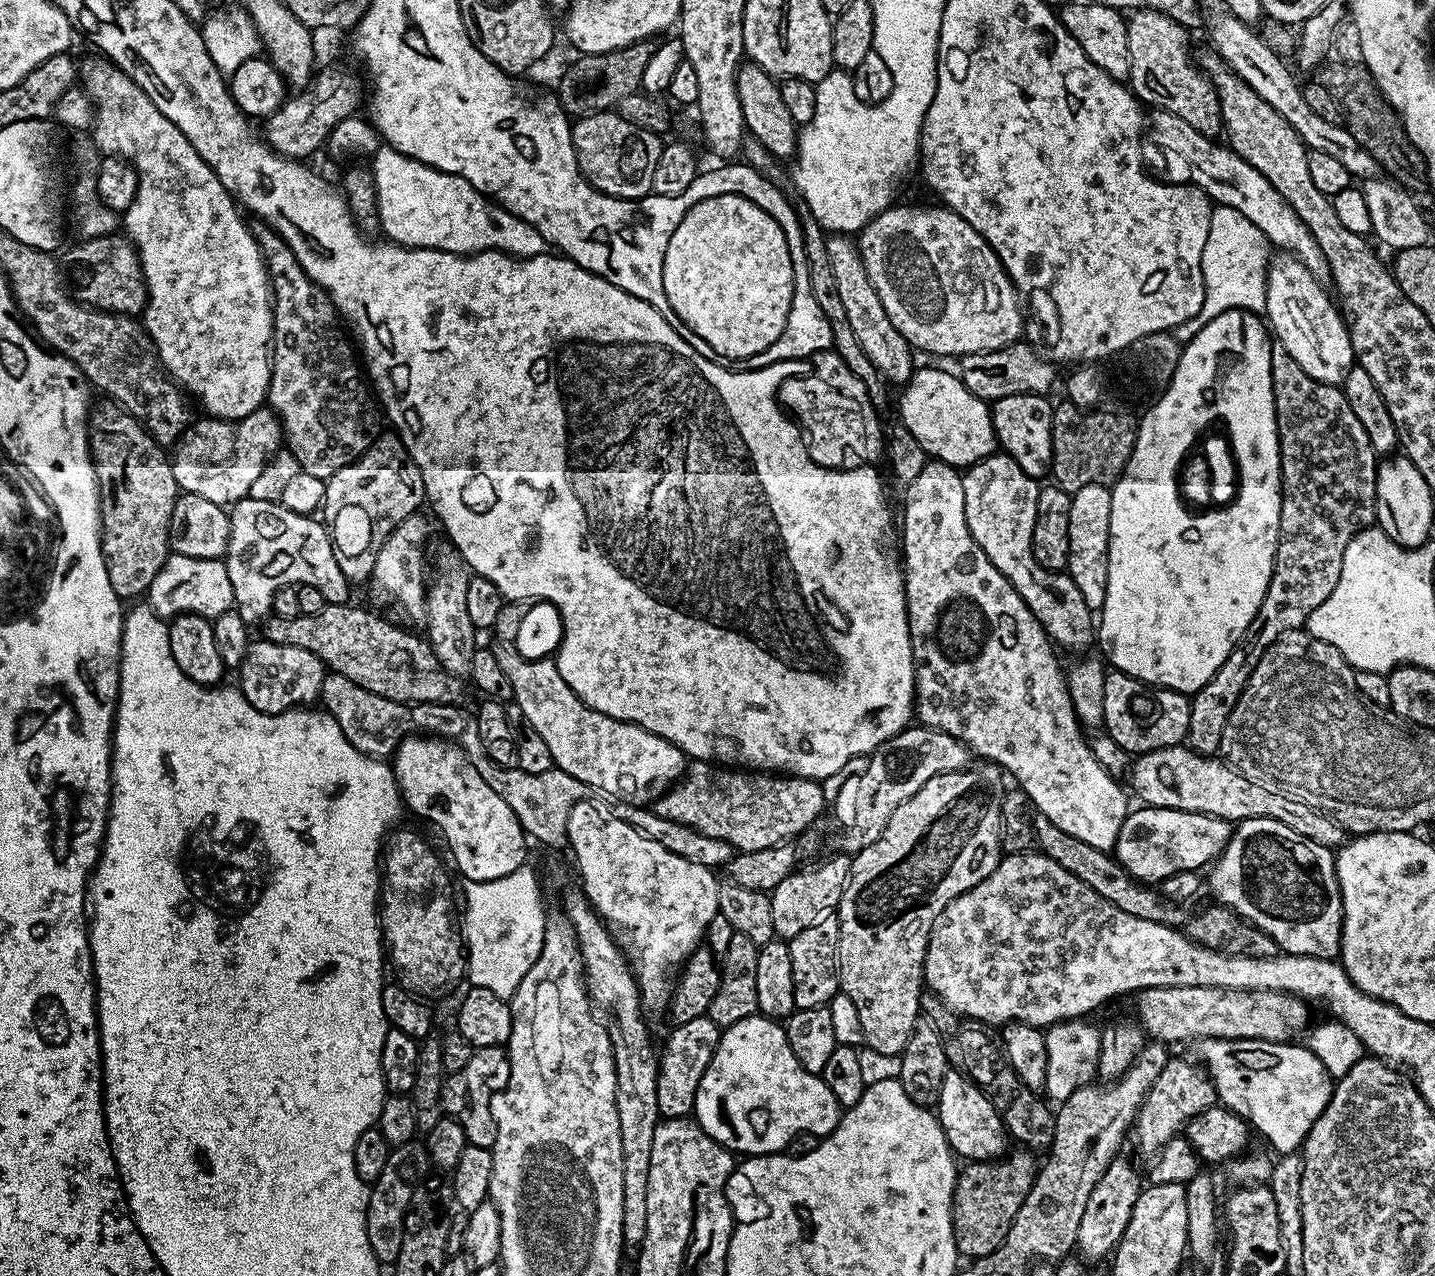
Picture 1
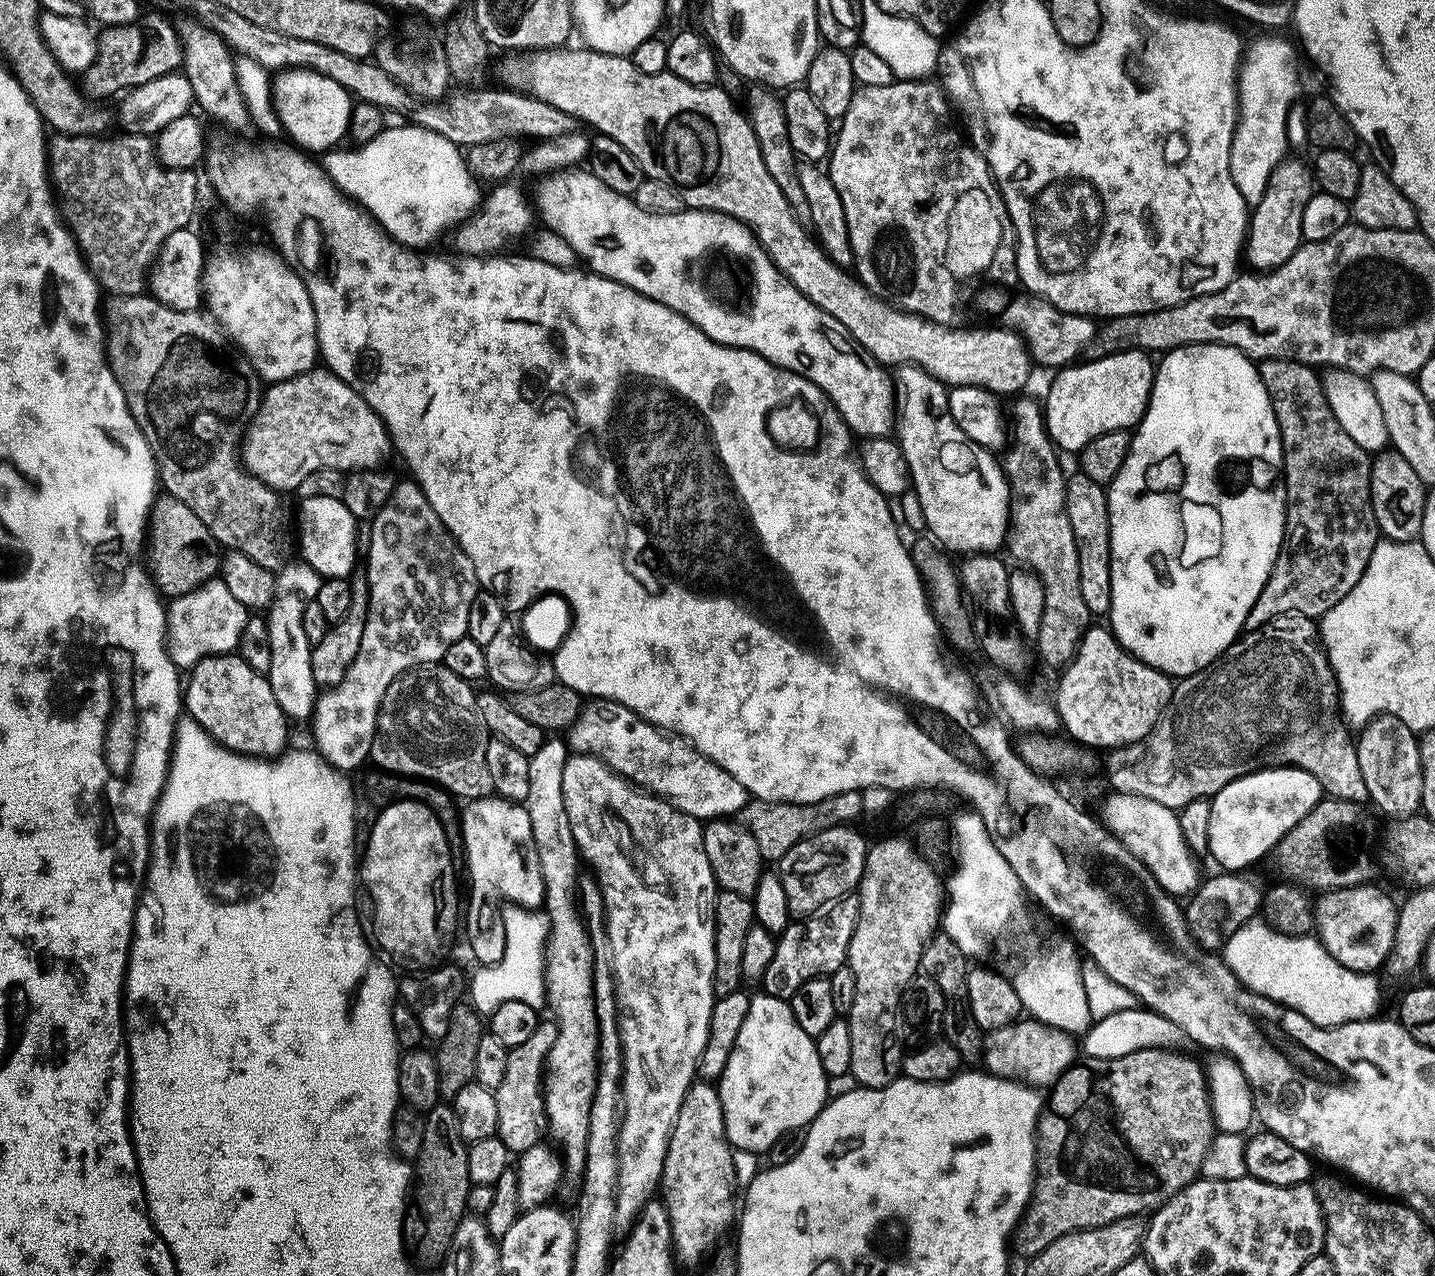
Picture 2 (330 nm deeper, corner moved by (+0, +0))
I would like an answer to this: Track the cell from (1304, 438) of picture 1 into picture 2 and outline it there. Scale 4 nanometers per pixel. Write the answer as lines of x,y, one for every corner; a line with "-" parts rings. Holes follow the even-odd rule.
1262,360
1258,364
1258,378
1272,403
1272,416
1278,422
1284,451
1284,541
1266,578
1266,586
1262,586
1262,594
1258,594
1250,614
1246,614
1244,628
1248,632
1258,630
1279,616
1323,617
1335,604
1342,602
1354,586
1358,586
1358,578
1362,578
1370,554
1374,554
1374,546
1381,539
1370,494
1370,453
1362,450
1362,446
1342,430
1342,422
1334,418
1334,410
1330,410
1330,402
1326,402
1324,381
1318,372
1316,376
1316,372
1315,367
1296,360

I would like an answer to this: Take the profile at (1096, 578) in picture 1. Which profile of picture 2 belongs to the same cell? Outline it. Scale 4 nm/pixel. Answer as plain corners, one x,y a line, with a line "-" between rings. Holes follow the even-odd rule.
1083,474
1069,475
1066,490
1066,514
1070,518
1070,530
1074,530
1074,542
1078,546
1078,583
1082,598
1093,617
1107,617
1112,611
1112,547
1110,546
1110,514
1108,513
1108,494
1105,485
1086,478

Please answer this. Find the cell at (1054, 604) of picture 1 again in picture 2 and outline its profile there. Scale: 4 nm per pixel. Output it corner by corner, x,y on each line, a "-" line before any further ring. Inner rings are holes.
901,364
894,372
894,388
897,393
904,392
904,401
899,401
898,415
894,420
894,436
908,463
911,487
918,502
922,502
922,514
926,514
927,531
949,553
992,554
996,547
1003,545
1008,529
1008,506
1010,493
1008,479
1001,463
991,451
968,439
968,435
958,427
954,418
948,415
949,389
941,380
936,380
924,368
914,364

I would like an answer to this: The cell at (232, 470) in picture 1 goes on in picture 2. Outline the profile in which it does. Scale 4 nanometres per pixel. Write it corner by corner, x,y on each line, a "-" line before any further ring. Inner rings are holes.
314,366
309,372
298,374
289,380
278,380
267,385
260,409
252,424
247,425
242,445
242,459
253,476
277,490
295,490
314,470
333,468
348,474
353,470
380,470
385,467
388,455
394,452
392,437
387,424
380,415
359,396
342,378
338,378
327,367

